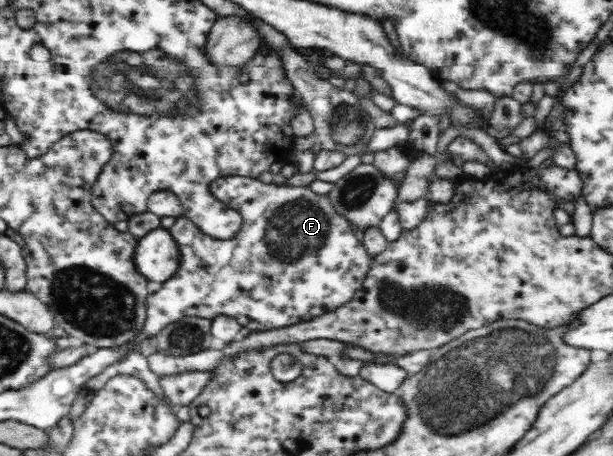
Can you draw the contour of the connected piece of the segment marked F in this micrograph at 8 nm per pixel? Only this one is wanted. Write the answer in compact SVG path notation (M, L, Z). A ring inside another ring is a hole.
M245 176L218 177L210 185L210 190L211 194L218 200L240 213L240 216L243 217L240 230L228 240L212 239L211 236L208 236L205 232L200 231L198 227L194 226L193 222L184 214L176 219L174 226L170 228L170 232L172 232L172 236L174 236L176 246L179 247L179 268L173 277L170 277L167 281L163 281L160 290L146 297L146 322L143 325L142 332L139 333L133 341L130 341L129 344L136 346L136 344L142 342L144 338L156 336L167 324L180 320L186 315L202 316L207 319L213 319L214 316L218 315L228 315L234 317L238 323L248 328L250 332L273 331L274 329L289 327L302 321L318 318L327 312L336 310L336 308L341 307L342 304L346 304L349 300L353 299L353 296L365 279L366 272L369 271L369 264L372 258L362 244L359 231L351 225L351 222L345 216L342 216L341 213L335 209L335 206L330 202L328 194L315 193L308 185L290 185L288 179L282 184L275 184L274 182L265 184L259 179Z

